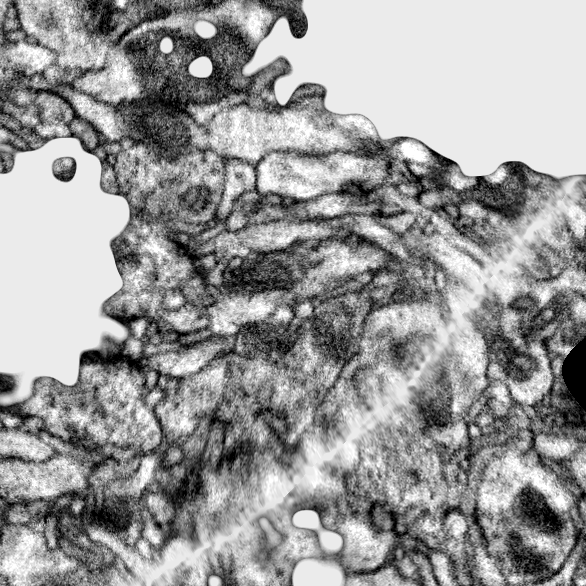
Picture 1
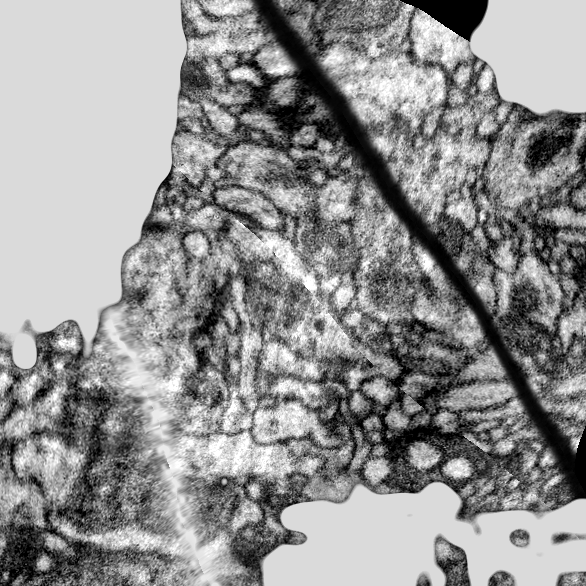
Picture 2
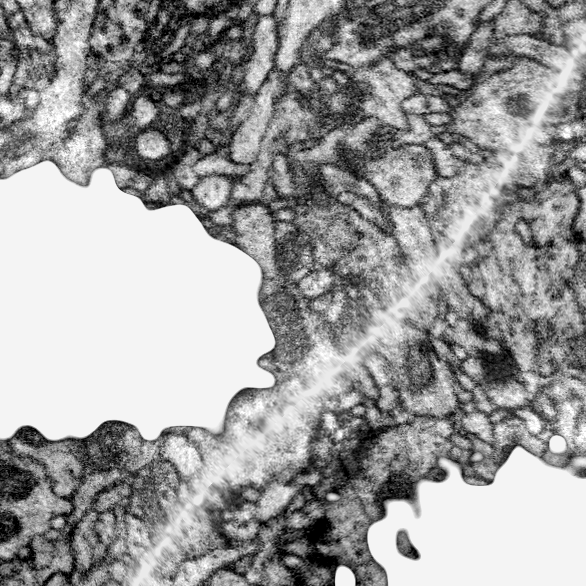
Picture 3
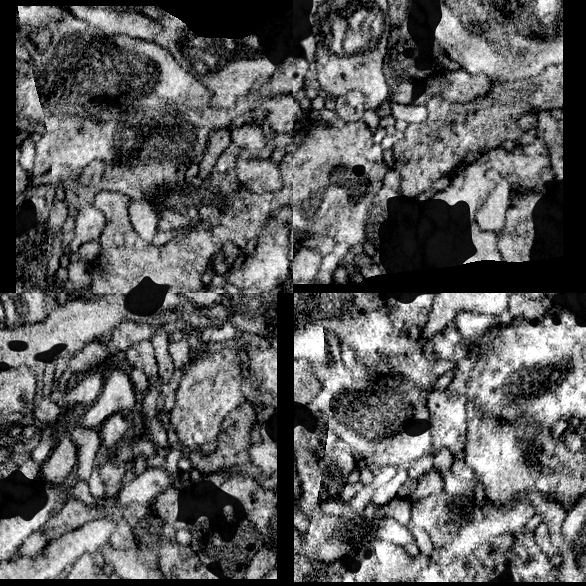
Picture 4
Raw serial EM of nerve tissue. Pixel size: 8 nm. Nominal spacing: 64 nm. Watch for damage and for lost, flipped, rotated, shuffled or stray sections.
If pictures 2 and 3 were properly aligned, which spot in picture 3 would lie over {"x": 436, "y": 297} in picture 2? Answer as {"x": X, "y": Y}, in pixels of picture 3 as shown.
{"x": 337, "y": 195}

